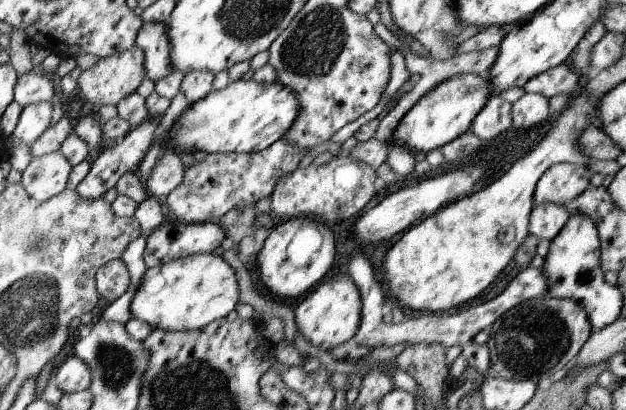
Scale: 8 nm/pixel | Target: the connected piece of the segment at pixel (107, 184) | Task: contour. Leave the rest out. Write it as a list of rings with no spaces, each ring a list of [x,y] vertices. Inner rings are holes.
[[[160,116],[155,119],[145,119],[138,127],[131,129],[123,138],[119,139],[117,145],[105,149],[103,153],[98,157],[95,157],[95,161],[90,164],[89,172],[81,181],[79,181],[79,184],[74,190],[77,195],[81,197],[81,200],[102,198],[105,191],[108,191],[116,185],[116,182],[123,173],[129,172],[130,170],[136,170],[153,143],[153,133],[156,131],[161,118],[162,117]]]

